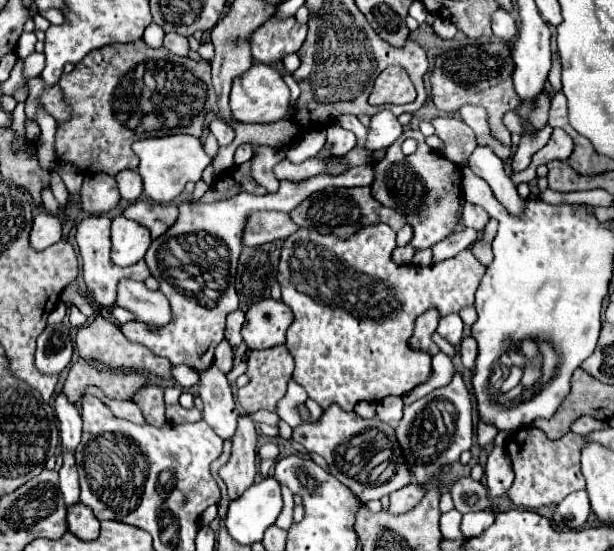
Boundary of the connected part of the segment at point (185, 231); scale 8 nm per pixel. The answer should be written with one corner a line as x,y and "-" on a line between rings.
363,164
349,168
345,174
337,178
329,178
327,174
319,178
309,178
307,182
281,182
279,192
253,196
247,192
239,192
233,198
219,200
213,204
197,204
197,202
183,202
179,204
179,220
175,226
161,238
153,240
145,260
147,266
161,272
155,276
161,284
163,294
169,298
171,308
175,310
175,322
159,328
159,332
149,332
145,324
127,322
121,326
121,332
139,344
151,348
157,356
167,358
173,366
185,364
197,372
207,370
213,364
213,350
225,338
225,318
229,312
239,308
239,296
235,292
235,272
237,272
237,258
241,254
241,236
243,236
243,222
247,214
255,210
279,210
291,212
309,196
323,192
327,188
355,188
355,186
371,186
373,184
373,164

